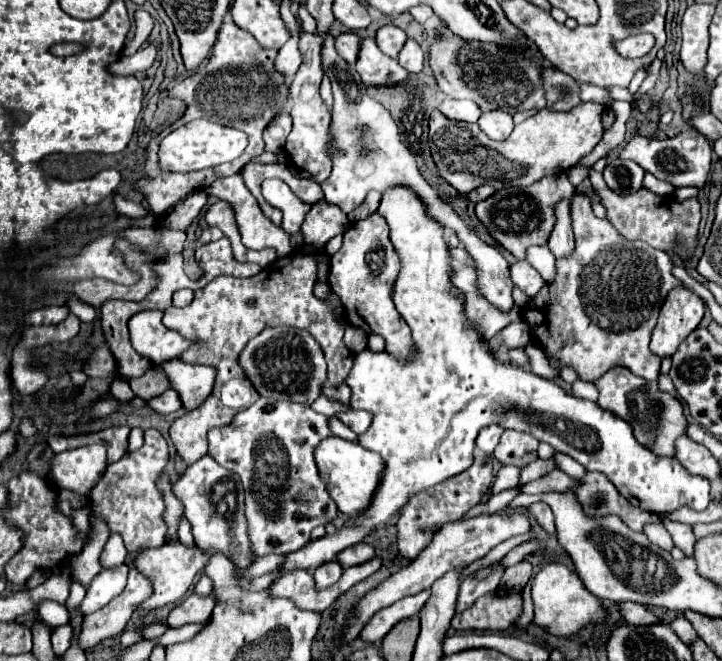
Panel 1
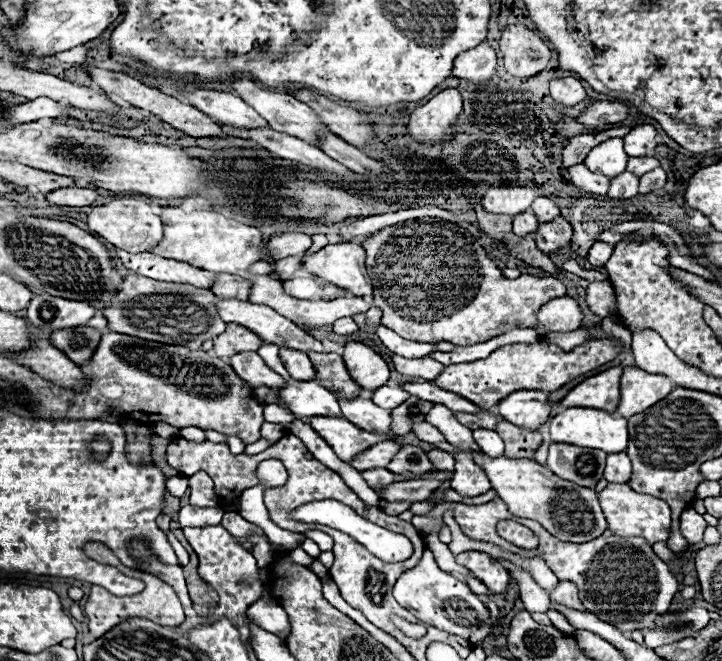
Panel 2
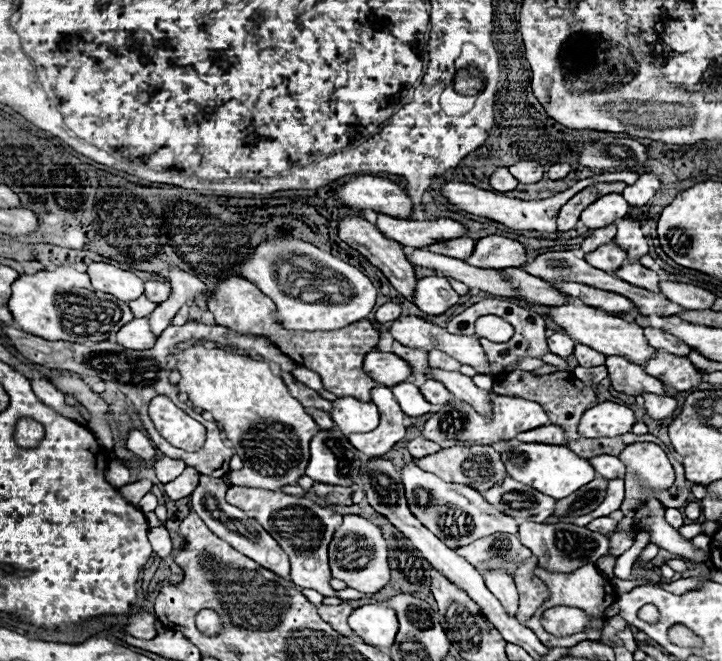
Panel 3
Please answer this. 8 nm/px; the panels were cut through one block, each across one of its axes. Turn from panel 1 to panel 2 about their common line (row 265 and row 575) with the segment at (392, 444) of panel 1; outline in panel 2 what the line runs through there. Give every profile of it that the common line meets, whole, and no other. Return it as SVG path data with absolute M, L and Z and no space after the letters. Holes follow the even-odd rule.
M428 548L424 550L420 562L398 578L392 594L402 608L410 610L416 618L420 618L422 622L426 622L438 630L446 630L446 632L462 636L470 642L484 640L492 632L488 608L478 600L478 596L464 582L460 582L456 578L448 578L448 572L442 572L436 566L433 554Z

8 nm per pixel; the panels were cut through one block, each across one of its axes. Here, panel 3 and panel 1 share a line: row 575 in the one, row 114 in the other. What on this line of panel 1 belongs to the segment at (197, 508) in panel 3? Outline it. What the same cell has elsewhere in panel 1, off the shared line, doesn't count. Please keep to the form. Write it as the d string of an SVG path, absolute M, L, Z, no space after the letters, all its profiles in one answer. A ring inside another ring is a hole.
M280 112L278 116L272 118L272 122L266 126L264 130L264 142L266 142L266 150L274 150L280 152L280 148L286 142L286 136L290 132L292 126L292 118L288 112Z

